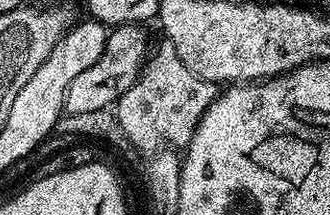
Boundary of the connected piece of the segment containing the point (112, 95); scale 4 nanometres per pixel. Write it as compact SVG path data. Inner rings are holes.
M142 24L114 26L107 34L105 51L101 51L101 57L93 67L81 71L73 83L69 83L67 94L63 100L63 107L67 113L80 113L81 111L97 111L114 106L119 96L139 78L143 70L143 63L149 56L149 44L147 45L147 33Z

